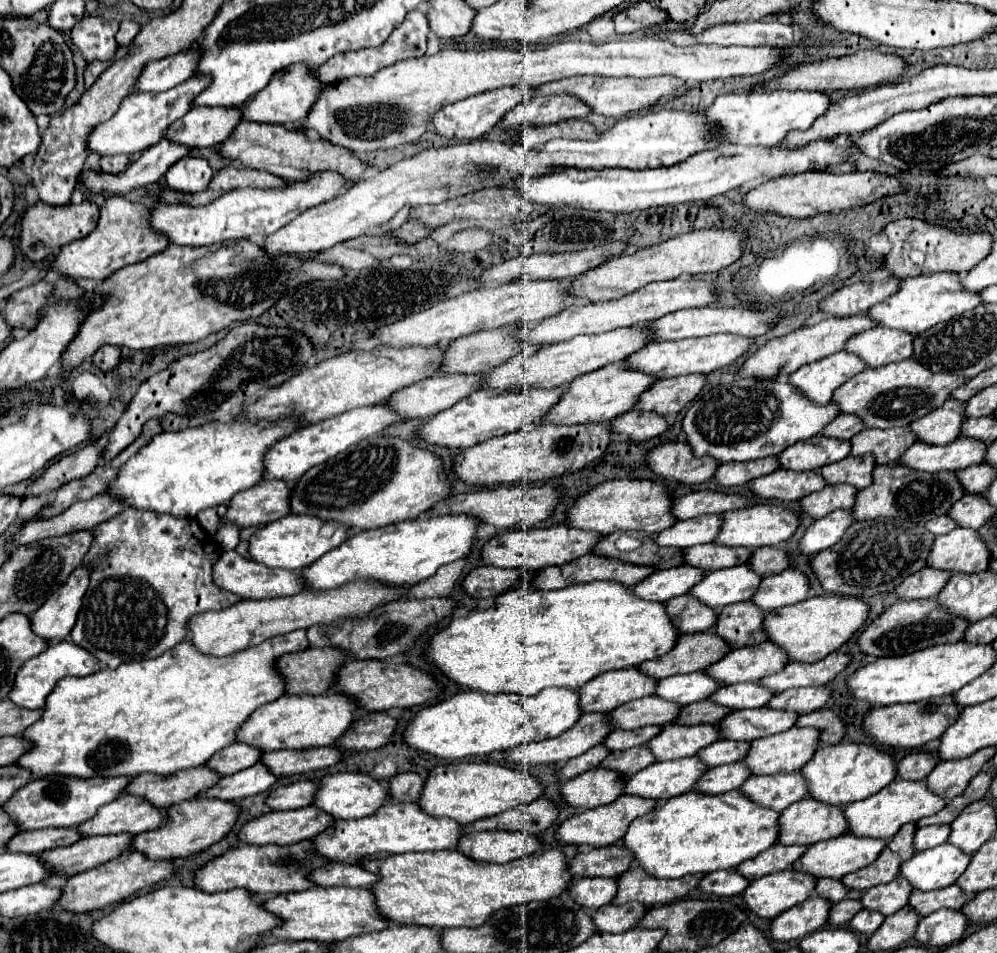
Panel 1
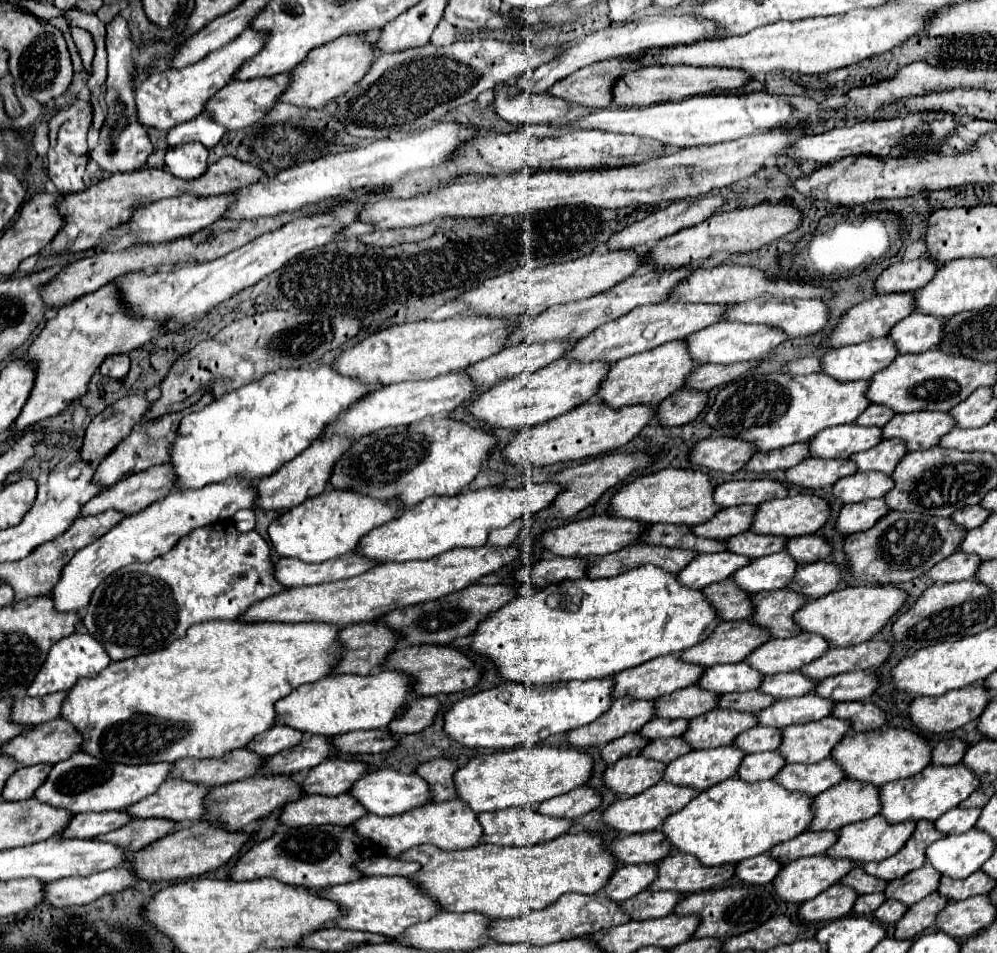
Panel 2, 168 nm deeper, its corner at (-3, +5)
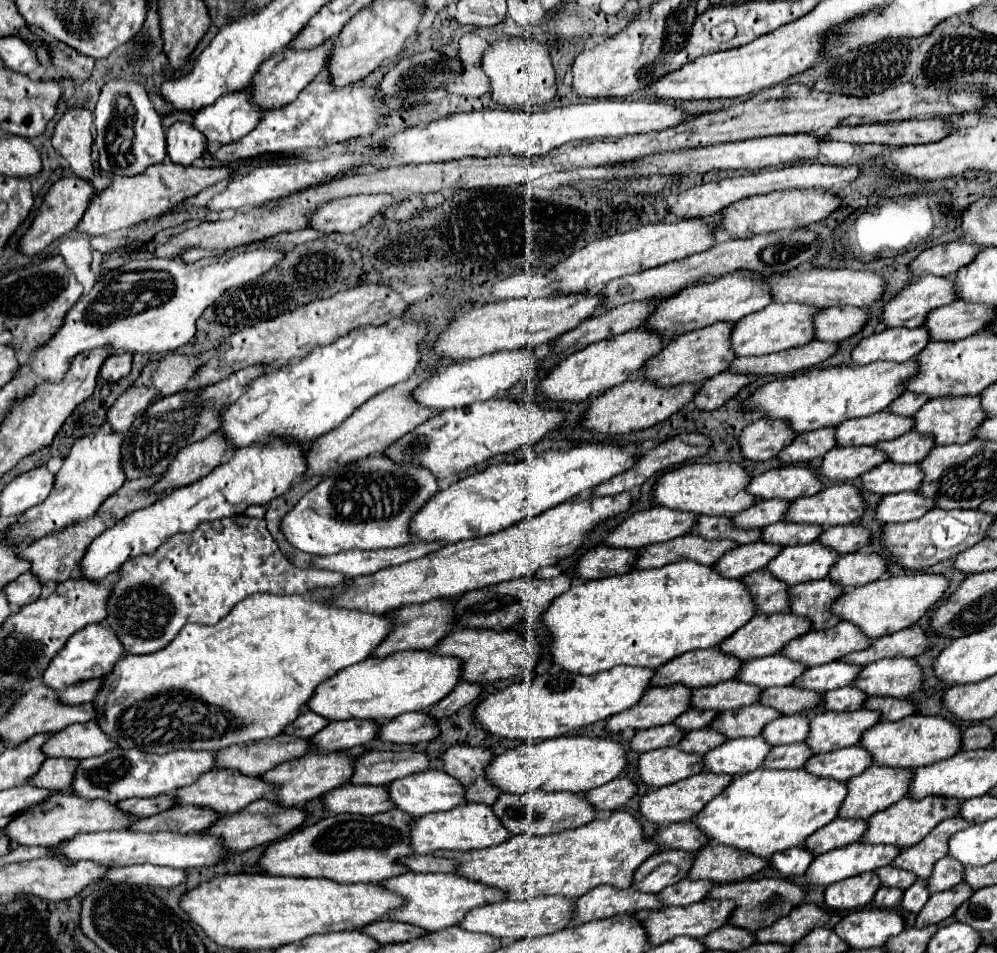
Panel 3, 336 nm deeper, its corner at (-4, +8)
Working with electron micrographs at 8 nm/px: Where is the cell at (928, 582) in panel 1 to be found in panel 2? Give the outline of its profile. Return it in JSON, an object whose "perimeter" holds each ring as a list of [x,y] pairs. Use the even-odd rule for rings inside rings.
{"perimeter":[[[953,553],[947,559],[943,559],[941,563],[933,565],[931,571],[927,573],[927,577],[933,583],[955,583],[955,581],[965,581],[971,579],[977,571],[977,567],[981,565],[977,555],[967,555],[967,553]]]}

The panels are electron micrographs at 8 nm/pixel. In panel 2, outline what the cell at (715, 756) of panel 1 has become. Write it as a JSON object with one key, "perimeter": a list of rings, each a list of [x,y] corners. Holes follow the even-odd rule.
{"perimeter":[[[753,727],[741,733],[733,745],[745,753],[761,753],[761,751],[775,751],[781,743],[781,729],[773,727]]]}

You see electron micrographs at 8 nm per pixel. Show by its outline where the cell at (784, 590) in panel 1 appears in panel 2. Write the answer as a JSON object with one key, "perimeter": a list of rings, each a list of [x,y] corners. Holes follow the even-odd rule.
{"perimeter":[[[817,561],[809,565],[801,565],[795,571],[795,577],[789,581],[787,589],[805,595],[809,599],[819,599],[831,591],[835,591],[837,583],[841,581],[839,569],[833,563]]]}

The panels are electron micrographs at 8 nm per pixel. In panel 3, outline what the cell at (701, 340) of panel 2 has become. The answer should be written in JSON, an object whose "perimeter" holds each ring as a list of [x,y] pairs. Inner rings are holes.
{"perimeter":[[[772,302],[764,310],[754,312],[734,324],[732,348],[736,356],[762,356],[762,354],[774,354],[780,350],[808,344],[814,338],[814,316],[818,312],[820,310],[816,306],[808,306],[808,304]]]}

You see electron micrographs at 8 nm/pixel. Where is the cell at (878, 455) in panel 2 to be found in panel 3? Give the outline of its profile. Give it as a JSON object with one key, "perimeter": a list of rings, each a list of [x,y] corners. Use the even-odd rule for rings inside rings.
{"perimeter":[[[910,430],[900,438],[894,438],[894,440],[878,444],[878,448],[884,450],[888,454],[888,458],[892,462],[898,462],[898,464],[922,462],[930,454],[930,450],[934,446],[936,446],[934,444],[934,436],[920,434],[916,430]]]}

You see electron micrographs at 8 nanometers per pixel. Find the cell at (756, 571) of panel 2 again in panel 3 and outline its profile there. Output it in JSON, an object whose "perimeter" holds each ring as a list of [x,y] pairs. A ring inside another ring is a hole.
{"perimeter":[[[798,544],[786,546],[766,568],[788,586],[822,580],[828,576],[830,568],[838,562],[840,554],[818,544]]]}

